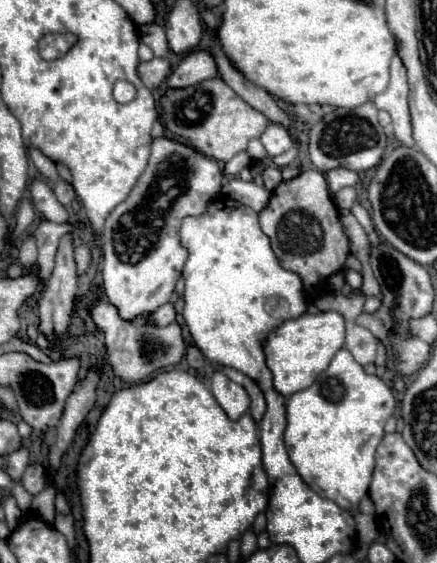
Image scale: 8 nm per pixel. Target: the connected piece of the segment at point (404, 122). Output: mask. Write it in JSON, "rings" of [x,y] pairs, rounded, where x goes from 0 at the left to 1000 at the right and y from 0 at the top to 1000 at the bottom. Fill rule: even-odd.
{"rings":[[[911,96],[897,103],[892,121],[892,149],[888,156],[856,174],[856,185],[870,195],[892,199],[902,242],[924,259],[947,259],[943,249],[943,224],[938,224],[938,199],[934,199],[934,142],[929,142],[929,121],[920,117],[920,107]]]}

